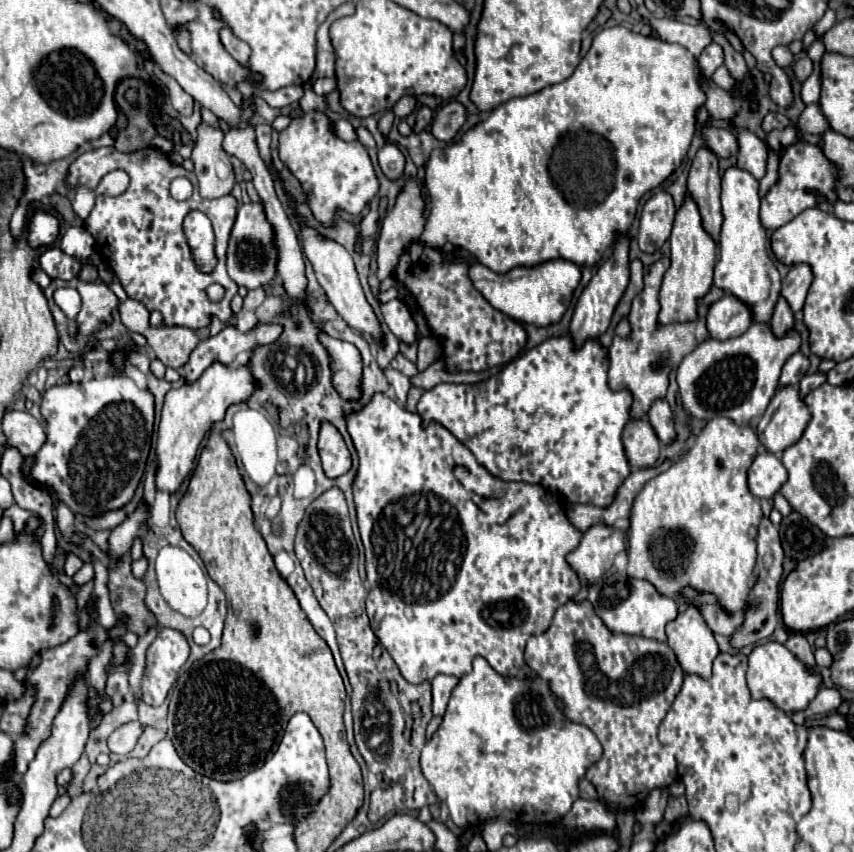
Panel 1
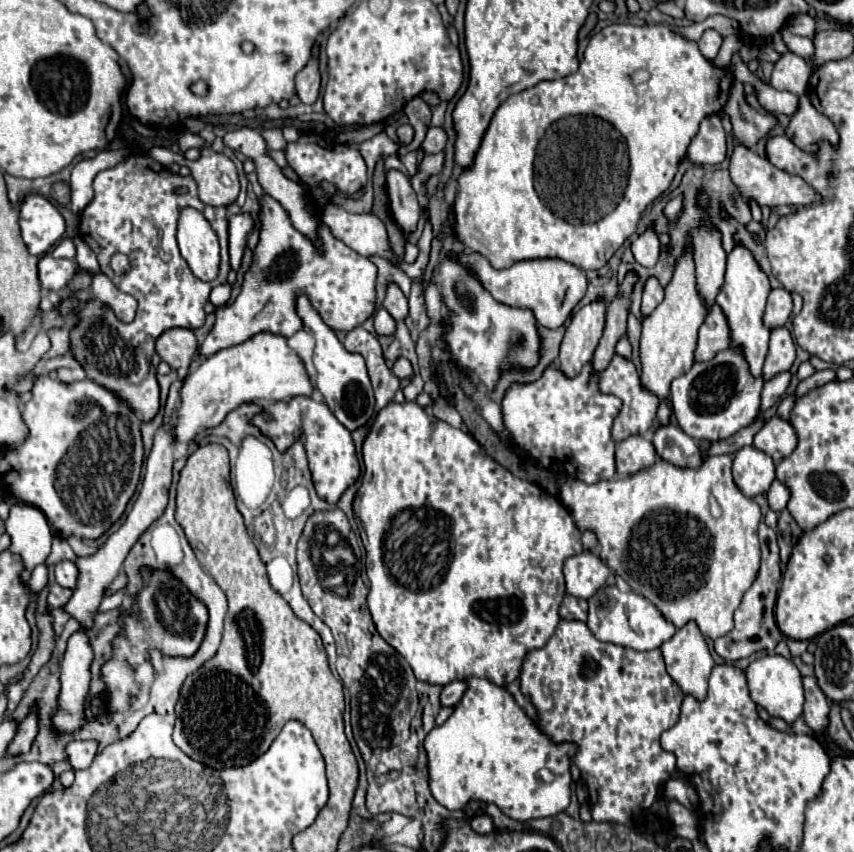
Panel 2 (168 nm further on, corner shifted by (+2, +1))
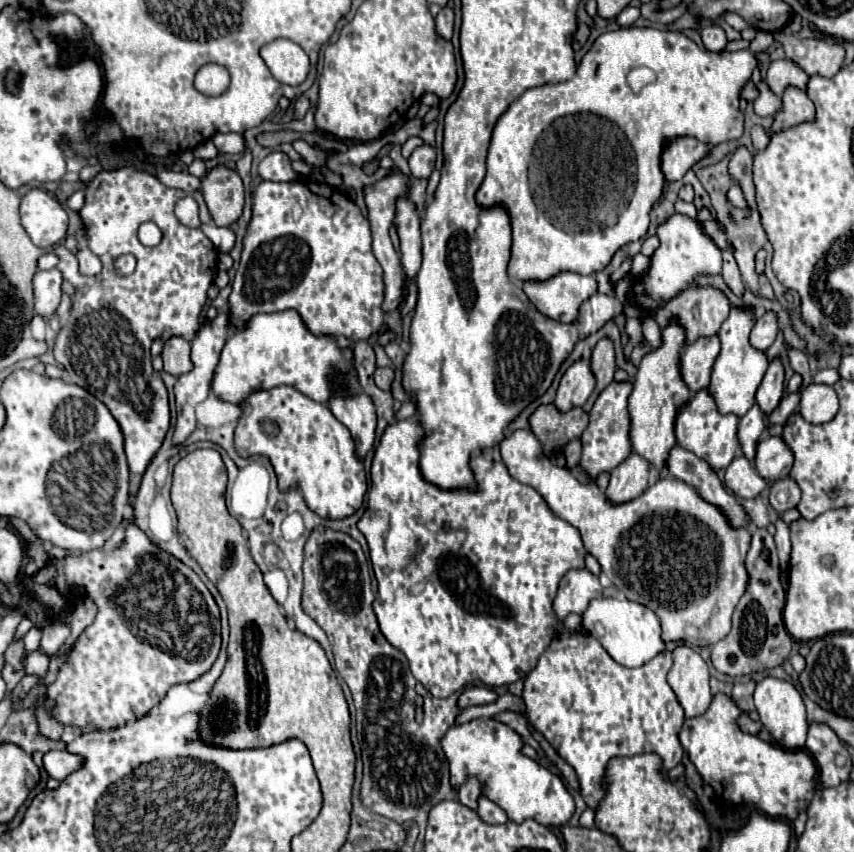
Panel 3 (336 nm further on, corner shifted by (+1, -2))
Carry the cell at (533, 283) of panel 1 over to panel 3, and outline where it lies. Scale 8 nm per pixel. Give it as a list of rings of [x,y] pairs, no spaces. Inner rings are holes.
[[[559,272],[547,280],[525,280],[523,292],[541,314],[571,324],[577,320],[581,304],[597,292],[597,282],[593,276]]]

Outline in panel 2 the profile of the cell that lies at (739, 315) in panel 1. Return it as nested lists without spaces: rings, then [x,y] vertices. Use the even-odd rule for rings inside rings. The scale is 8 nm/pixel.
[[[714,305],[714,309],[710,309],[706,321],[700,327],[694,361],[710,361],[716,357],[716,353],[728,347],[730,347],[730,329],[726,325],[726,317],[722,317],[722,309]]]

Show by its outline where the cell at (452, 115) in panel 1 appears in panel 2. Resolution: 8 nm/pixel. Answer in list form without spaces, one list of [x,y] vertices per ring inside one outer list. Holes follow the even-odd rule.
[[[430,127],[424,141],[422,141],[422,151],[432,155],[432,153],[440,153],[446,145],[446,131],[440,127]]]

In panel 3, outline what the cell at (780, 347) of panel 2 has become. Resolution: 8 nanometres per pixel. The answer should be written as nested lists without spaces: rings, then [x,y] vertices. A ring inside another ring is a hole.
[[[773,358],[755,396],[757,404],[765,414],[771,414],[777,408],[779,400],[783,398],[783,382],[785,382],[785,370],[781,358]]]

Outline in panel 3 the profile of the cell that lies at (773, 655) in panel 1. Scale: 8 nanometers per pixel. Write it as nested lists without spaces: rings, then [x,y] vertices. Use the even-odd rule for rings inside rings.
[[[765,676],[761,682],[757,682],[753,696],[755,696],[755,708],[759,712],[759,718],[763,726],[773,734],[773,738],[783,748],[803,748],[809,724],[807,724],[807,712],[805,712],[805,704],[799,690],[787,680]]]

